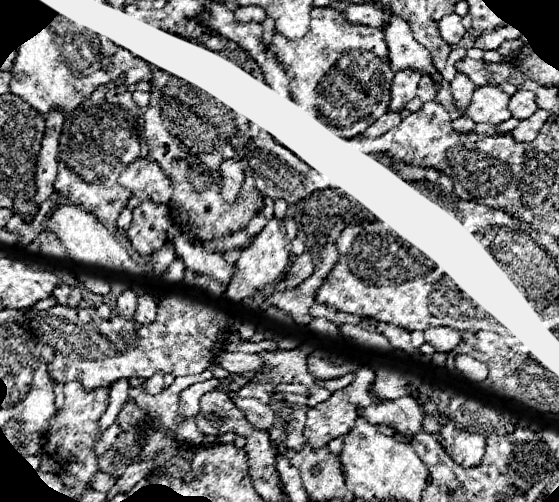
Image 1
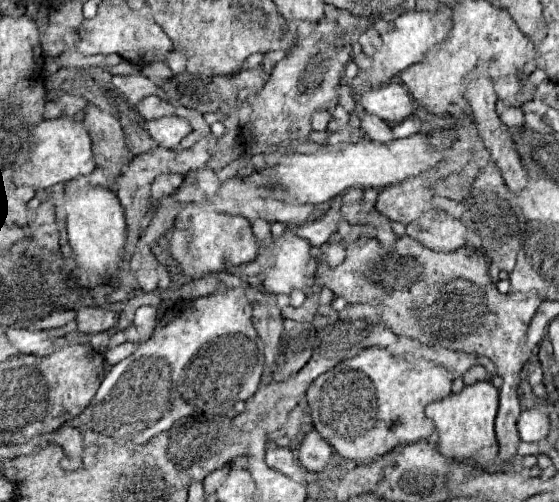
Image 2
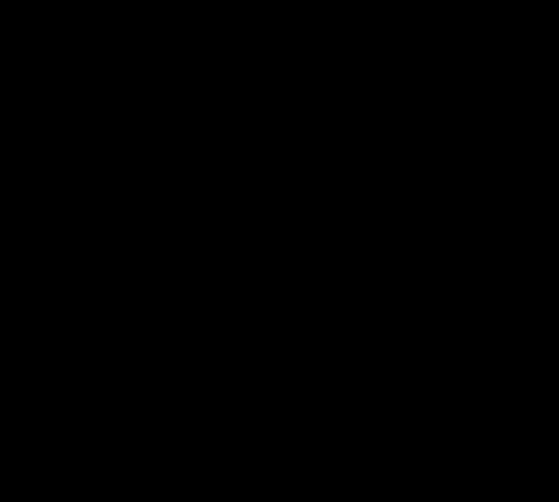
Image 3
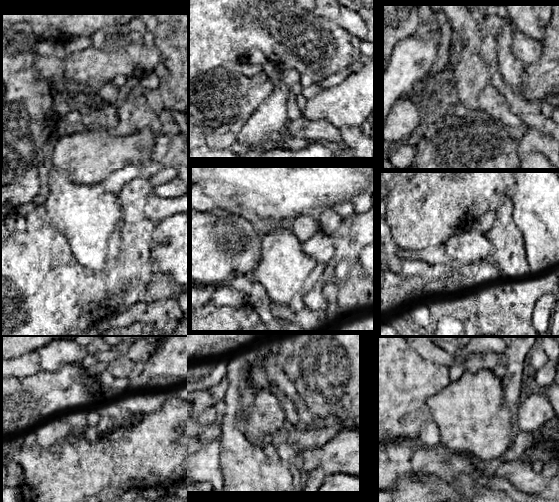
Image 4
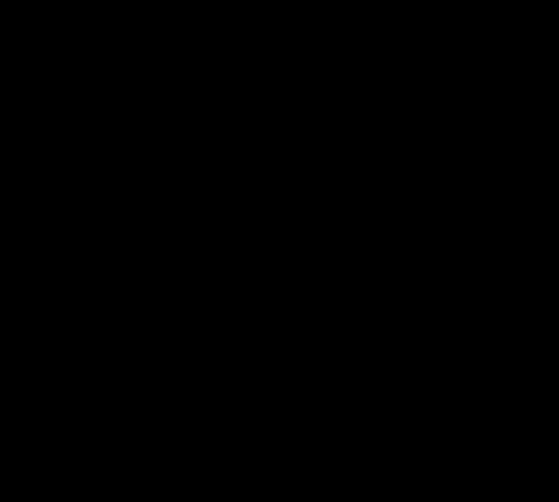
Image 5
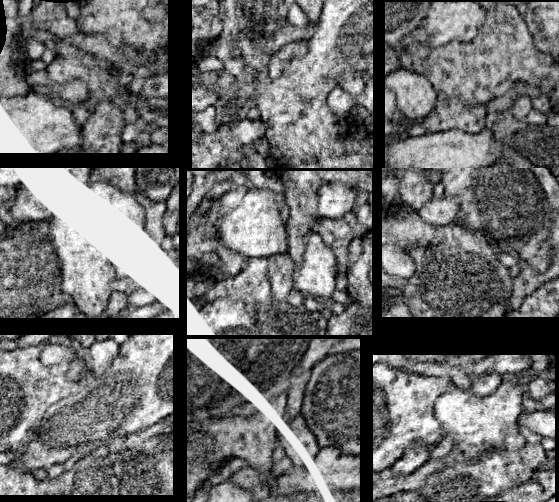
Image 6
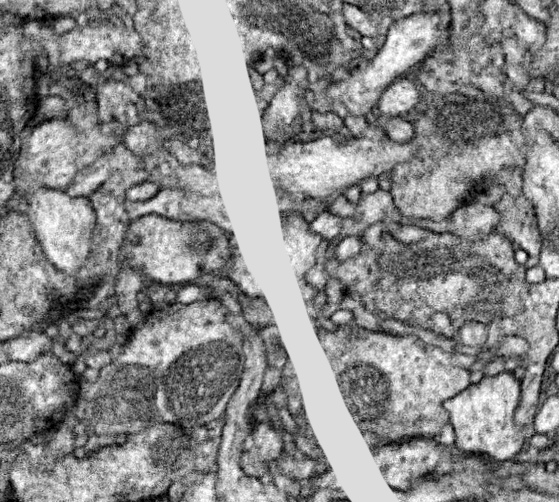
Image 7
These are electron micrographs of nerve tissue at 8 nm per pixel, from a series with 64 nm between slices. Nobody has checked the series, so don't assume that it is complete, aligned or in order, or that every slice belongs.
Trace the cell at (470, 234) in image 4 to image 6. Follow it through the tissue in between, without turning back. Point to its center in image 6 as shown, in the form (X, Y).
(443, 211)

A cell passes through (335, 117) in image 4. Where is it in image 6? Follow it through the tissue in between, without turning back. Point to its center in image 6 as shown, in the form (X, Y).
(447, 19)

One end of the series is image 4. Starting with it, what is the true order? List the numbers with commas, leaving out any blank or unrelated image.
4, 7, 2, 1, 6

